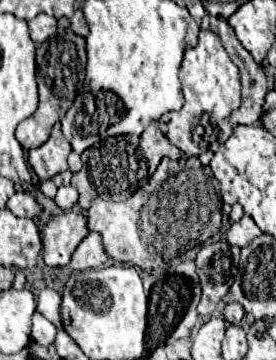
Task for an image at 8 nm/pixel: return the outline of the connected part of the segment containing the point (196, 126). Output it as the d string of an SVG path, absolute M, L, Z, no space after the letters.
M211 30L199 32L199 44L187 48L181 64L181 84L185 94L185 104L179 112L167 112L159 120L161 132L167 140L177 146L187 156L199 156L209 148L211 132L215 128L213 112L221 112L221 140L229 130L229 116L241 106L241 82L239 68L227 56L219 36Z

